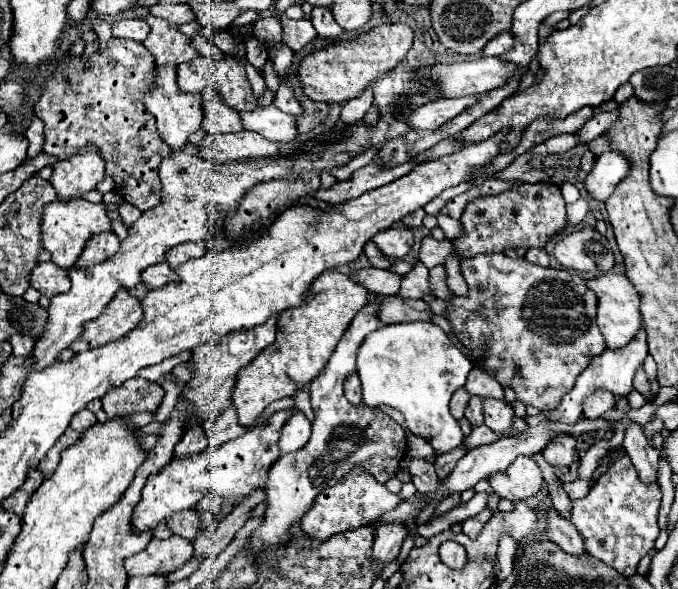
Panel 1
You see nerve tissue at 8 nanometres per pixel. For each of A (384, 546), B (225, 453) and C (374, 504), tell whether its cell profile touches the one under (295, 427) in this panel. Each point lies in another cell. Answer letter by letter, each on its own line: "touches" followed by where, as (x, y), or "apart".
A: apart
B: touches (280, 433)
C: apart

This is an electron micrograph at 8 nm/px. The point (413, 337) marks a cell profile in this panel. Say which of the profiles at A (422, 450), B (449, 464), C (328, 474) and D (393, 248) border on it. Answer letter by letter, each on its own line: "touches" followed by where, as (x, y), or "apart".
A: touches (423, 439)
B: touches (451, 449)
C: touches (361, 343)
D: apart

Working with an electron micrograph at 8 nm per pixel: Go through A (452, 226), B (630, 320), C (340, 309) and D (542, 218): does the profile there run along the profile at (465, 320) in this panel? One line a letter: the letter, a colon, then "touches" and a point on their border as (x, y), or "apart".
A: apart
B: touches (596, 312)
C: apart
D: touches (483, 254)

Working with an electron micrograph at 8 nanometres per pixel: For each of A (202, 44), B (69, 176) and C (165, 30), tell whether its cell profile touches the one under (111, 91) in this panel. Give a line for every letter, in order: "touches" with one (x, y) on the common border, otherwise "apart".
A: apart
B: touches (99, 152)
C: touches (149, 52)

